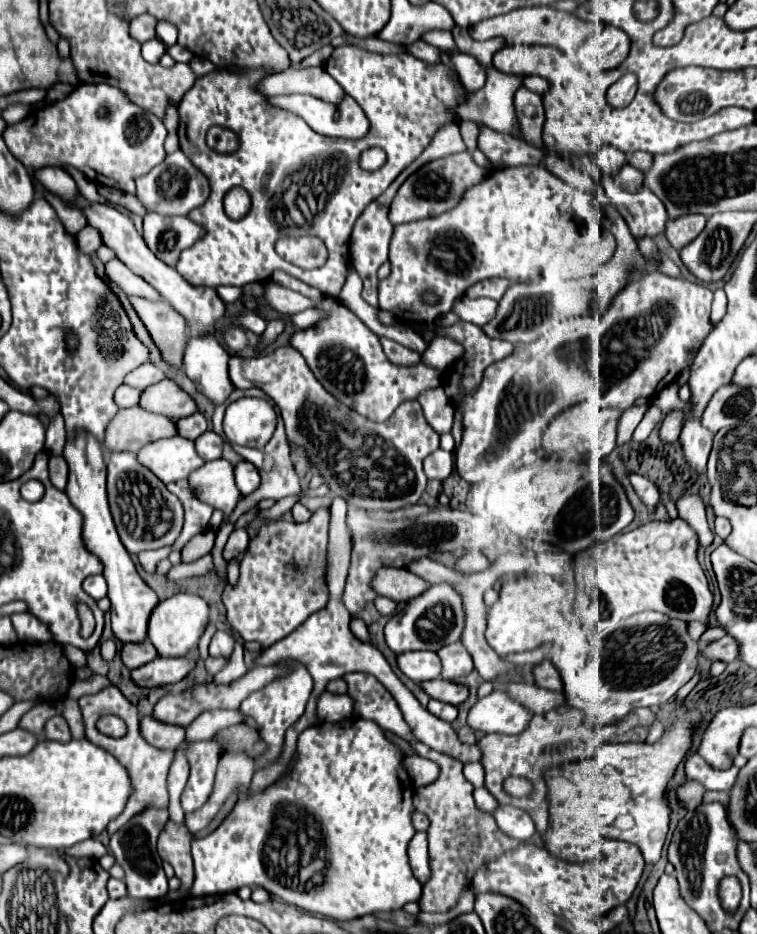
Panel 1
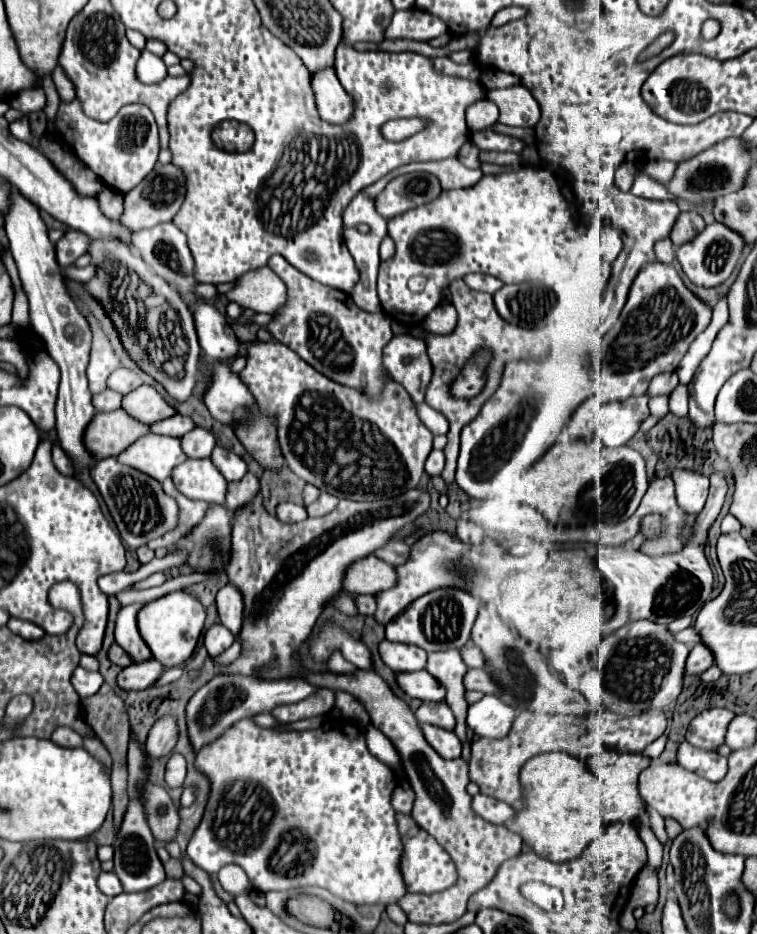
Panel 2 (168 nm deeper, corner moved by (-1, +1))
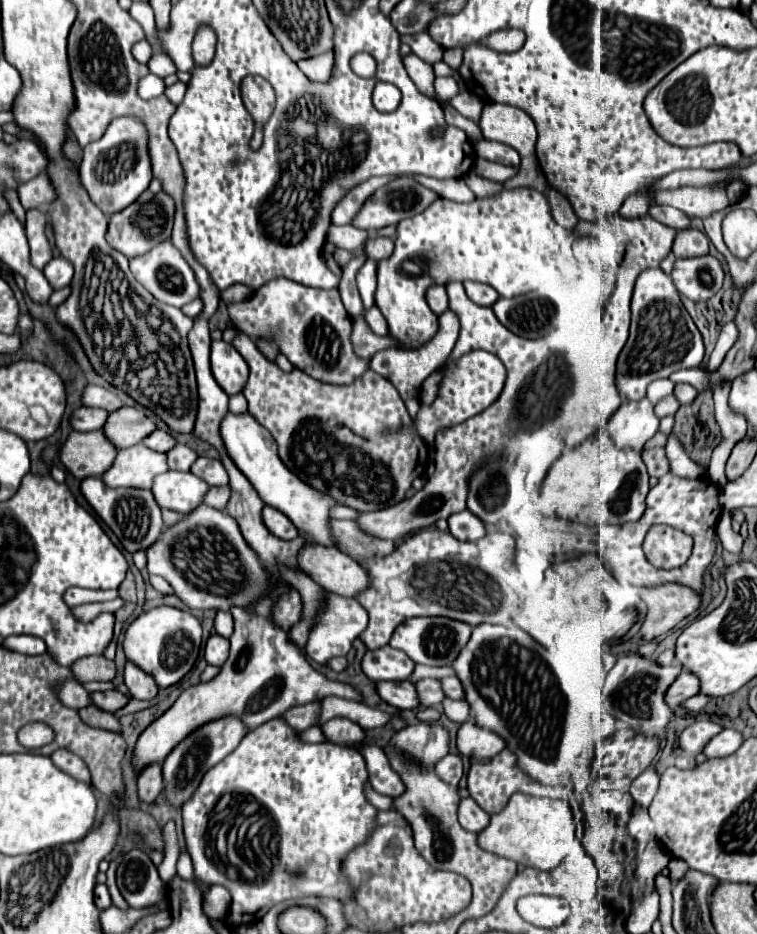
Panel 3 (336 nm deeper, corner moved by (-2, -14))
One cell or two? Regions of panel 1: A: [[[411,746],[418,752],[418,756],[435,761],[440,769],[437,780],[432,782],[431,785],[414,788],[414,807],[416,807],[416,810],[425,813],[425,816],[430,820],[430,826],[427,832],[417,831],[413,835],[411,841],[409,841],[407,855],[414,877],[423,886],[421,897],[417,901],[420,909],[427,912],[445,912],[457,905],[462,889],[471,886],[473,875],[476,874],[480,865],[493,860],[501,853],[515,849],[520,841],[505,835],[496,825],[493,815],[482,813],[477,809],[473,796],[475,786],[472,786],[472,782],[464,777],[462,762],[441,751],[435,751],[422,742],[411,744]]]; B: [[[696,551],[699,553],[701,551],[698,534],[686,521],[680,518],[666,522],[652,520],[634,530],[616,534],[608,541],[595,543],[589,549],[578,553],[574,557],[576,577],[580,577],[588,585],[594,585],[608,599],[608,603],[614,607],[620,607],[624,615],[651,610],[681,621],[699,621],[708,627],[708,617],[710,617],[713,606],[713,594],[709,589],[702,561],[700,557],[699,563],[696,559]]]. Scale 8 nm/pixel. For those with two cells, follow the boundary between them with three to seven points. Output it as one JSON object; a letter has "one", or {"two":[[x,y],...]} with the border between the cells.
{"A":{"two":[[427,832],[430,873],[423,886]]},"B":"one"}

